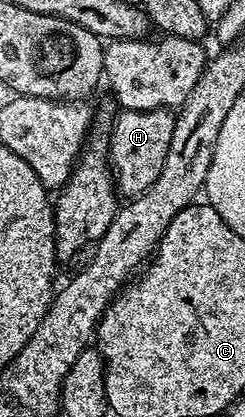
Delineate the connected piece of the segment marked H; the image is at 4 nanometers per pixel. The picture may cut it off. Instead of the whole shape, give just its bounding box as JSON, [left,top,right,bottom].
[109,109,175,196]

